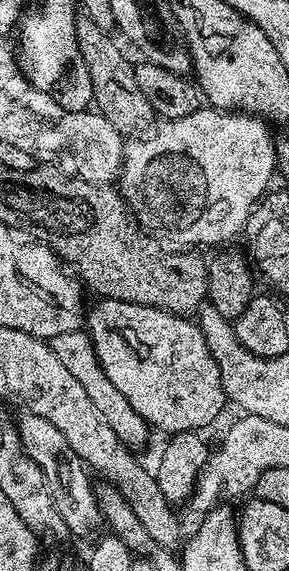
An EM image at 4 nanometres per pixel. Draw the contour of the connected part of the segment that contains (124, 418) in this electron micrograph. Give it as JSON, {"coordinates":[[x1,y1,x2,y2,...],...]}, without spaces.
{"coordinates":[[81,330,70,334,58,334,50,343,54,354,58,354,62,366,66,366,66,370,70,370,70,374,74,374,74,378,78,378,78,382,82,382,82,386,86,386,86,394,90,394,94,406,98,406,98,410,102,410,102,418,106,418,106,422,110,422,110,430,114,430,114,434,118,434,120,443,133,450,139,450,148,440,150,426,136,413,134,406,130,406,130,402,126,402,126,398,122,398,122,394,118,394,118,390,114,390,114,382,110,382,110,378,106,378,96,357,92,337,88,335,87,331]]}

